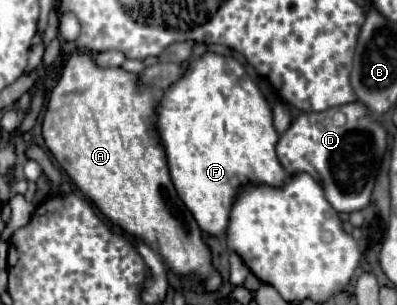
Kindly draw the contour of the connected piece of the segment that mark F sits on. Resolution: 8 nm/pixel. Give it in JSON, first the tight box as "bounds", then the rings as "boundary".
{"bounds":[156,52,288,234],"boundary":[[[204,52],[198,58],[190,58],[186,72],[164,90],[162,100],[156,104],[156,134],[164,146],[170,178],[178,196],[208,234],[224,234],[228,204],[232,204],[232,192],[236,192],[240,180],[268,180],[268,184],[286,182],[288,174],[276,156],[278,132],[272,124],[272,108],[234,56]]]}

